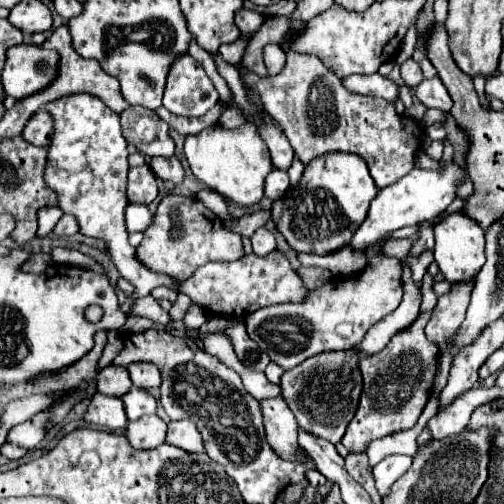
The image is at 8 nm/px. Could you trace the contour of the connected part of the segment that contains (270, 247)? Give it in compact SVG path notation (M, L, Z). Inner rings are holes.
M260 227L254 235L252 235L252 249L254 253L260 253L260 255L268 255L276 249L276 239L274 235L266 229L266 227Z

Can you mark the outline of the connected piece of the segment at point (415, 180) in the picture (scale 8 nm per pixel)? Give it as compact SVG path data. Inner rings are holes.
M454 163L444 165L444 169L440 171L424 171L424 169L410 171L390 187L378 191L378 195L370 205L366 221L358 227L348 247L354 251L366 251L368 247L386 243L396 229L422 221L434 221L434 217L440 215L454 201L456 185L458 181L462 181L462 177L466 177L466 171Z

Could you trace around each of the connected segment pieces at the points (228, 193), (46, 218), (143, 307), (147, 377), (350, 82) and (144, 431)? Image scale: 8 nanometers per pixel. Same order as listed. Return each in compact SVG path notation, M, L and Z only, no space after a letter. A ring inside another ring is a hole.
M246 123L238 129L222 129L218 125L208 127L198 135L188 135L184 147L194 177L198 177L208 189L218 191L222 197L228 197L242 207L260 203L264 197L264 179L274 165L254 123Z
M52 207L52 209L40 209L40 213L38 213L38 237L46 237L52 229L54 229L54 225L58 223L58 219L62 217L64 213L62 213L62 209L58 209L58 207Z
M146 295L144 299L138 299L138 301L134 303L134 309L132 309L130 315L148 317L148 319L152 319L152 321L156 321L156 323L162 323L162 325L166 325L166 323L170 321L168 313L166 313L166 311L158 305L158 301L156 301L154 297L150 297L150 295Z
M132 363L128 367L130 371L130 377L132 377L132 383L136 387L142 387L142 389L150 389L150 387L160 387L162 379L160 379L160 371L156 365L152 363Z
M380 73L372 75L350 75L342 79L342 85L358 95L372 95L372 97L382 97L386 101L394 101L398 97L398 85Z
M144 415L126 427L126 439L136 449L154 449L156 445L164 443L164 437L166 423L158 415Z

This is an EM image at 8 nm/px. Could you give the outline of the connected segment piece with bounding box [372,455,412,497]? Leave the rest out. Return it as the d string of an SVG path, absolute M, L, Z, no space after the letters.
M390 455L386 459L382 459L374 469L374 479L376 479L376 489L378 493L384 497L386 491L390 491L390 485L394 481L398 481L406 471L408 467L412 465L412 457L408 455Z

